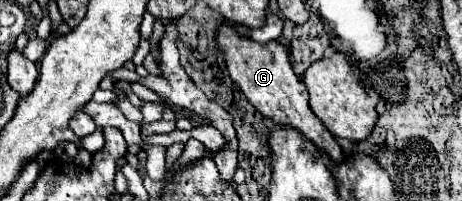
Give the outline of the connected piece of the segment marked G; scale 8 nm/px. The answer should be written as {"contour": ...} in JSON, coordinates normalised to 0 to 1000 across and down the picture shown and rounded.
{"contour":[[[489,114],[472,154],[472,234],[489,294],[498,383],[524,443],[524,463],[537,483],[537,502],[550,522],[558,562],[567,562],[576,592],[584,592],[597,622],[628,622],[645,642],[667,701],[693,731],[693,751],[701,751],[723,811],[745,801],[740,731],[719,682],[719,662],[701,632],[701,612],[675,562],[667,522],[667,453],[658,413],[636,373],[623,244],[615,224],[606,224],[602,204],[563,224],[545,194],[524,194],[511,124]]]}

